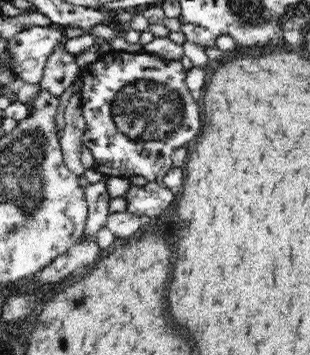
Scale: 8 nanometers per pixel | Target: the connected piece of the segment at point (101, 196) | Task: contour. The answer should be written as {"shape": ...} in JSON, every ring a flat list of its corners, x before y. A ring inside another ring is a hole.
{"shape":[[103,175,102,179,85,187,88,217,85,223,83,237,95,237,96,232,106,225,112,198,106,192,106,180,109,176]]}

